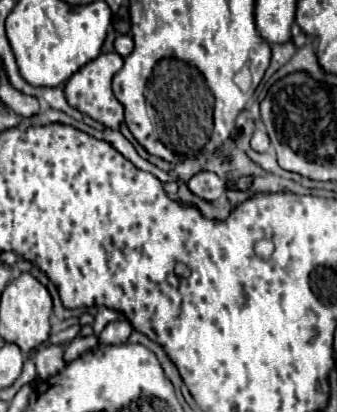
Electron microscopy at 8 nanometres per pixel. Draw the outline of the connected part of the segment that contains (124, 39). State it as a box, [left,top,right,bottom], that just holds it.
[115,34,133,56]

